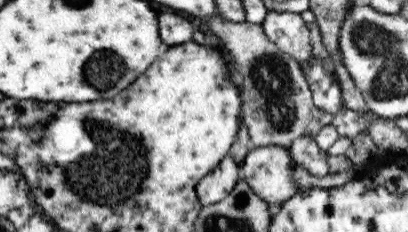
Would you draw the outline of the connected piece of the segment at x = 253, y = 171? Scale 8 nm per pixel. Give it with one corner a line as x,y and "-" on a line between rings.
280,145
253,148
243,161
241,177
269,208
281,208
300,190
293,156

